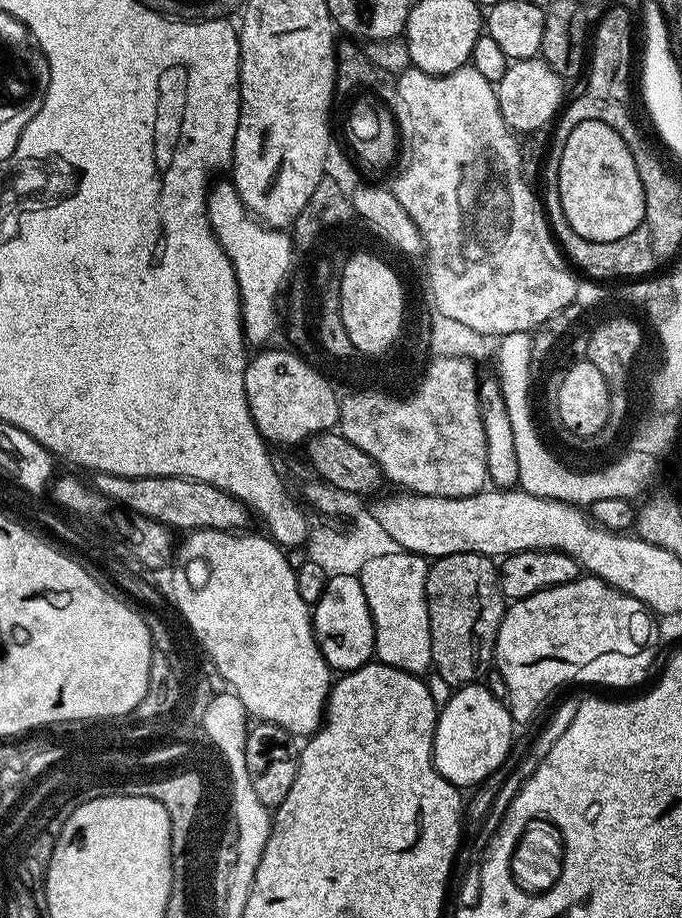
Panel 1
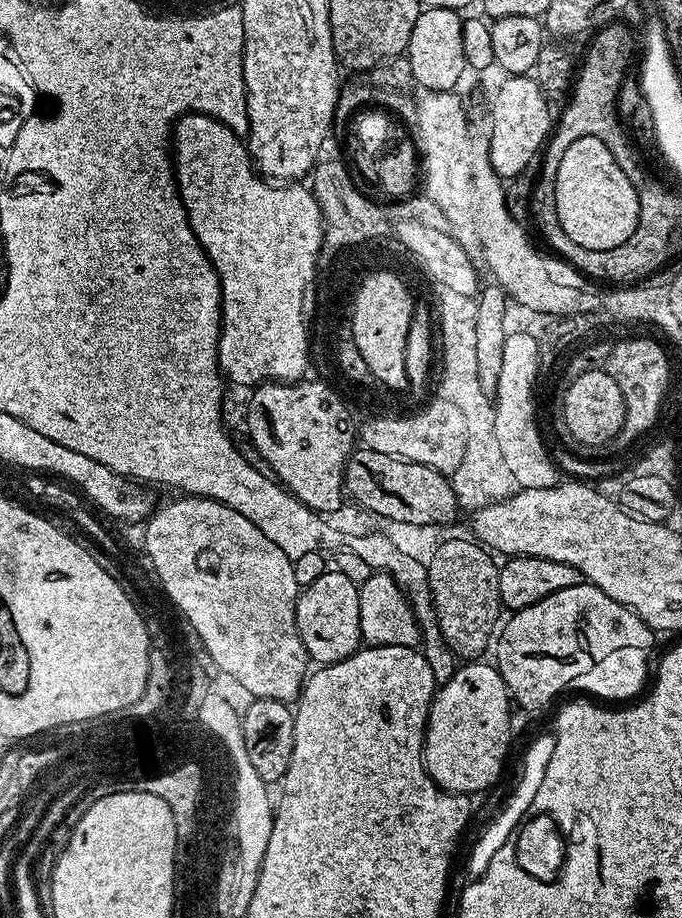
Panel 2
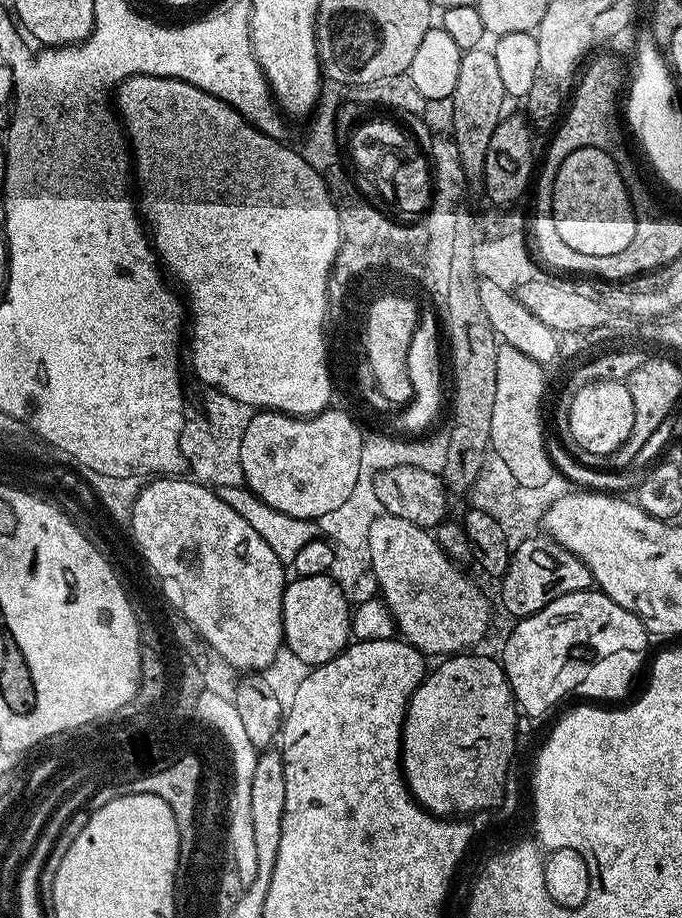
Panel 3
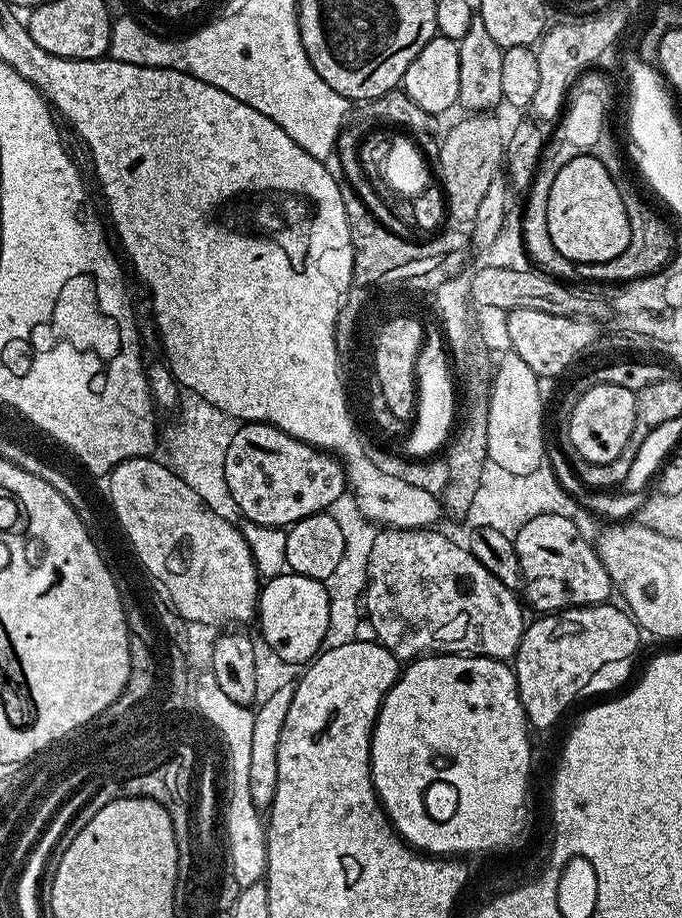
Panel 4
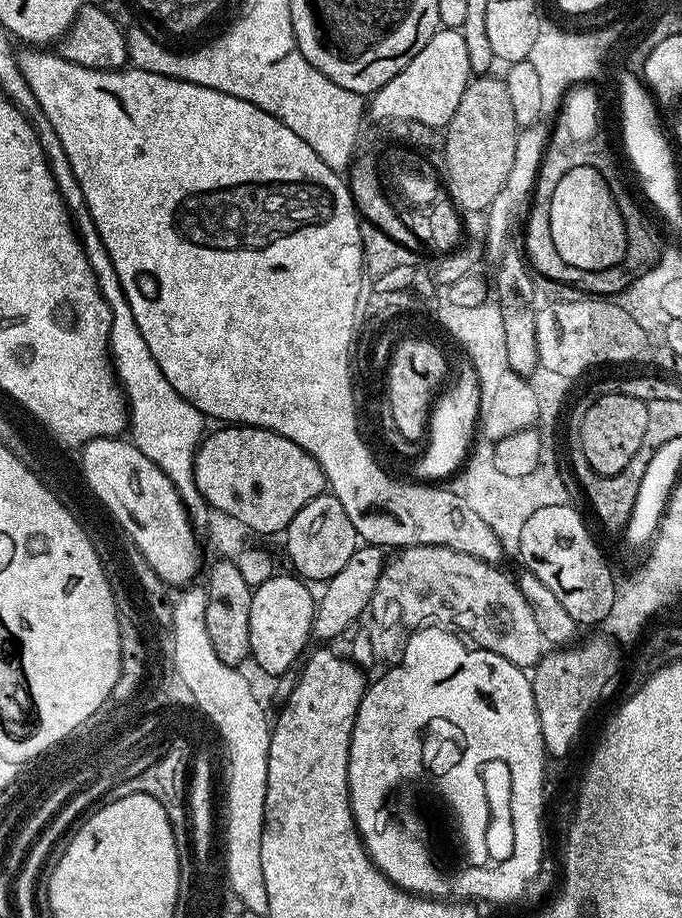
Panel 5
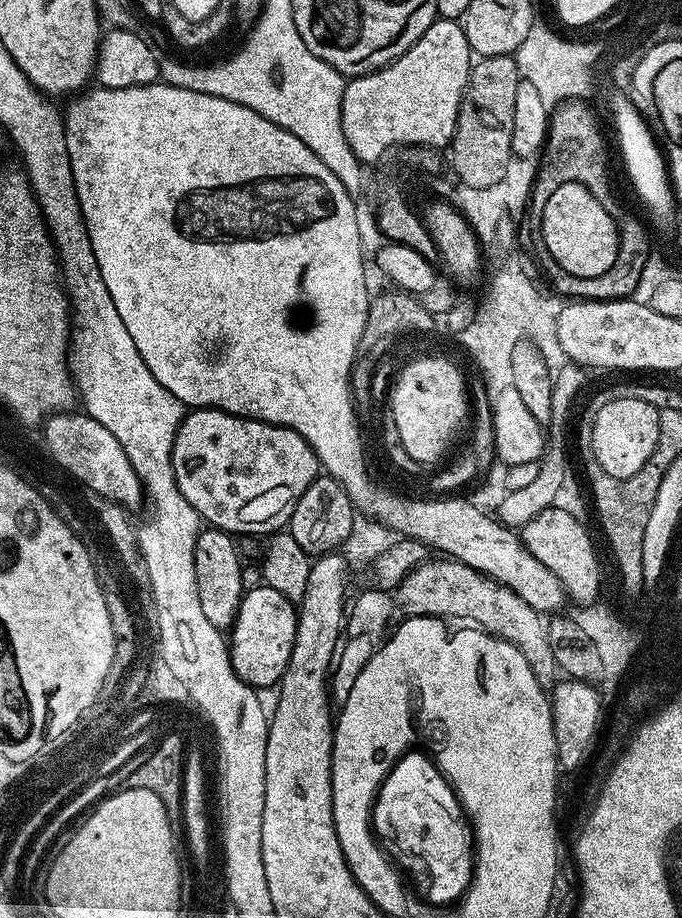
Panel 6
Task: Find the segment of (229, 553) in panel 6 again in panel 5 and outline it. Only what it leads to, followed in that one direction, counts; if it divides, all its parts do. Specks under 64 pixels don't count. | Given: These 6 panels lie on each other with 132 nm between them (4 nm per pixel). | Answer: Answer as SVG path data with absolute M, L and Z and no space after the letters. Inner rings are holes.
M214 559L208 568L206 591L206 634L210 634L210 646L222 662L238 666L250 656L250 602L253 588L242 578L242 570L235 560Z

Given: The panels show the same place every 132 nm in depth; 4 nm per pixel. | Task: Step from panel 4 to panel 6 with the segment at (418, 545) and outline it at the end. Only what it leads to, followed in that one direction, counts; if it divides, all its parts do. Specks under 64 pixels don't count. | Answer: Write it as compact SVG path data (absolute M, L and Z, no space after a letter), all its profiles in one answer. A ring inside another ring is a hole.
M428 558L423 564L417 565L396 588L394 596L399 611L404 611L405 617L438 616L445 622L460 620L456 622L482 628L491 636L508 640L518 646L522 650L522 658L530 662L530 670L534 670L538 686L545 690L555 688L562 673L554 658L554 650L550 650L548 629L541 613L522 602L514 590L497 580L491 580L486 574L451 558L436 559L440 560Z

